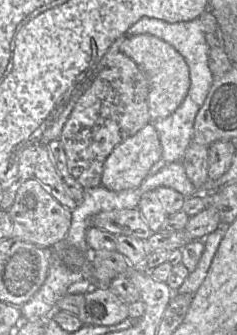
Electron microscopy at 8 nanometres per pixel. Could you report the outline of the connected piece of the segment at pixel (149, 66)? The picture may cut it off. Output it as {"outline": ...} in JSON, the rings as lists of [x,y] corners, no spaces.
{"outline":[[[148,34],[125,37],[117,44],[114,41],[100,59],[103,66],[118,52],[132,59],[146,76],[150,123],[171,115],[185,99],[190,86],[189,69],[184,58],[171,45]]]}

